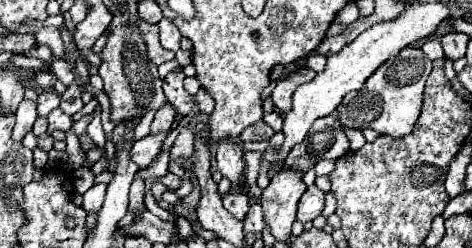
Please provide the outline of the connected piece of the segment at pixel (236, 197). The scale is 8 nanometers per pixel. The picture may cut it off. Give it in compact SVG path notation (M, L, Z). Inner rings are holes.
M225 193L223 195L223 205L235 219L245 219L245 215L249 211L247 193Z

